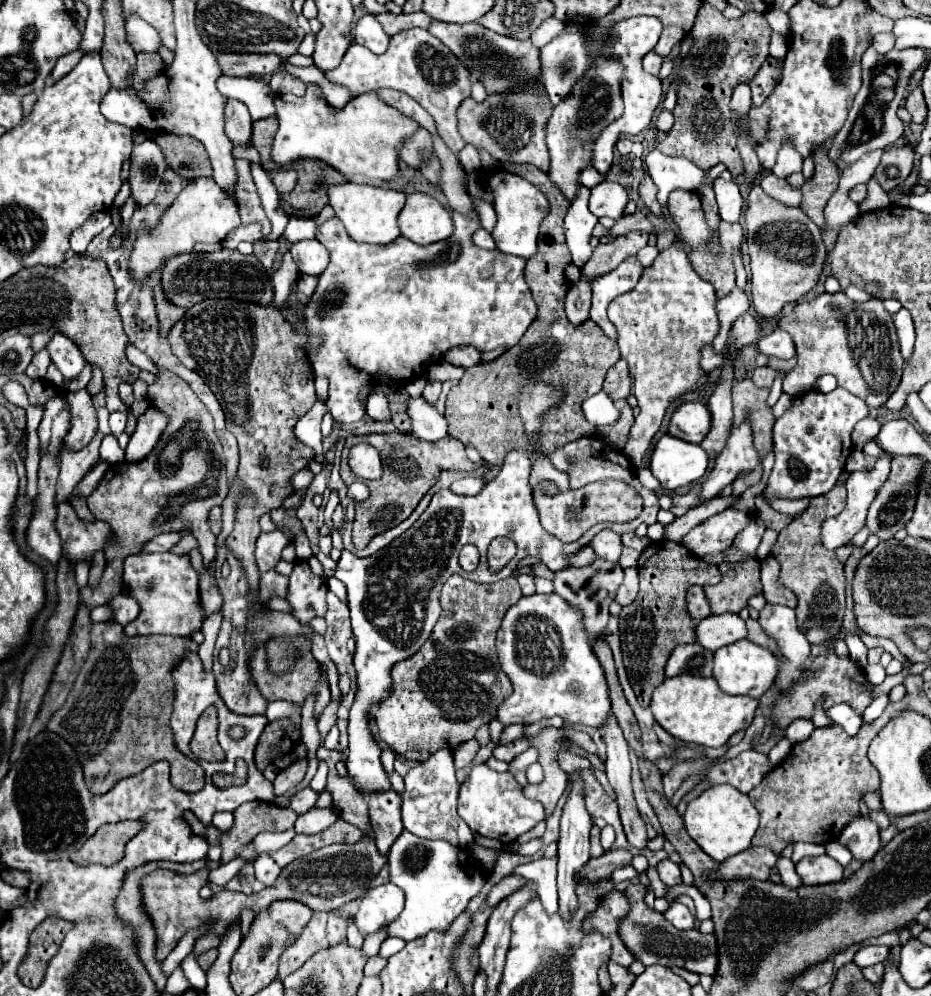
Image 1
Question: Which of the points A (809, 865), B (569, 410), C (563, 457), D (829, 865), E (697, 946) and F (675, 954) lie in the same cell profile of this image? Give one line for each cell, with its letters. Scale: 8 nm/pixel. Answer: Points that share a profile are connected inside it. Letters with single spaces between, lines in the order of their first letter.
A D
B
C
E F

